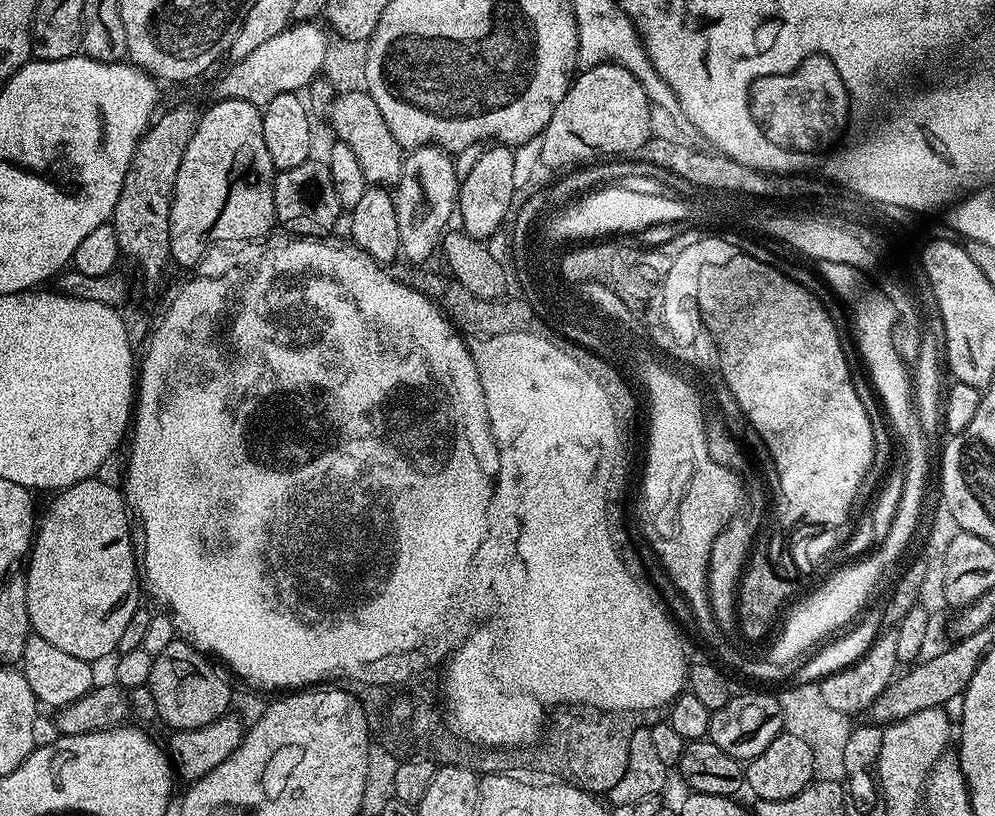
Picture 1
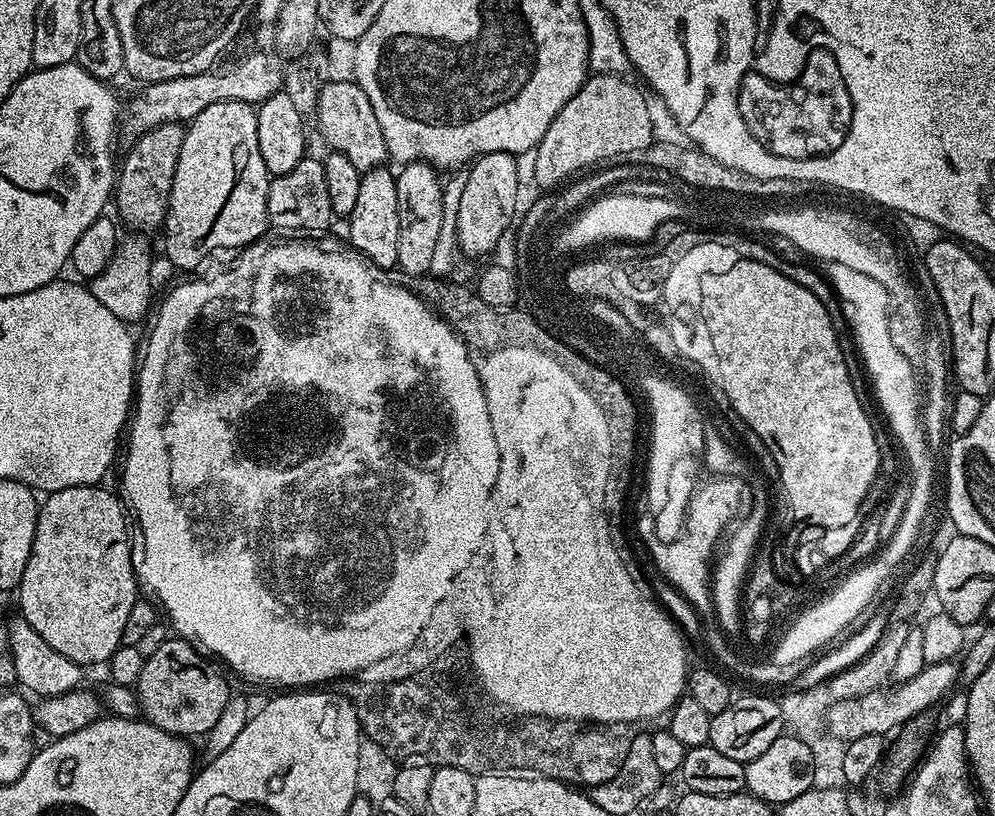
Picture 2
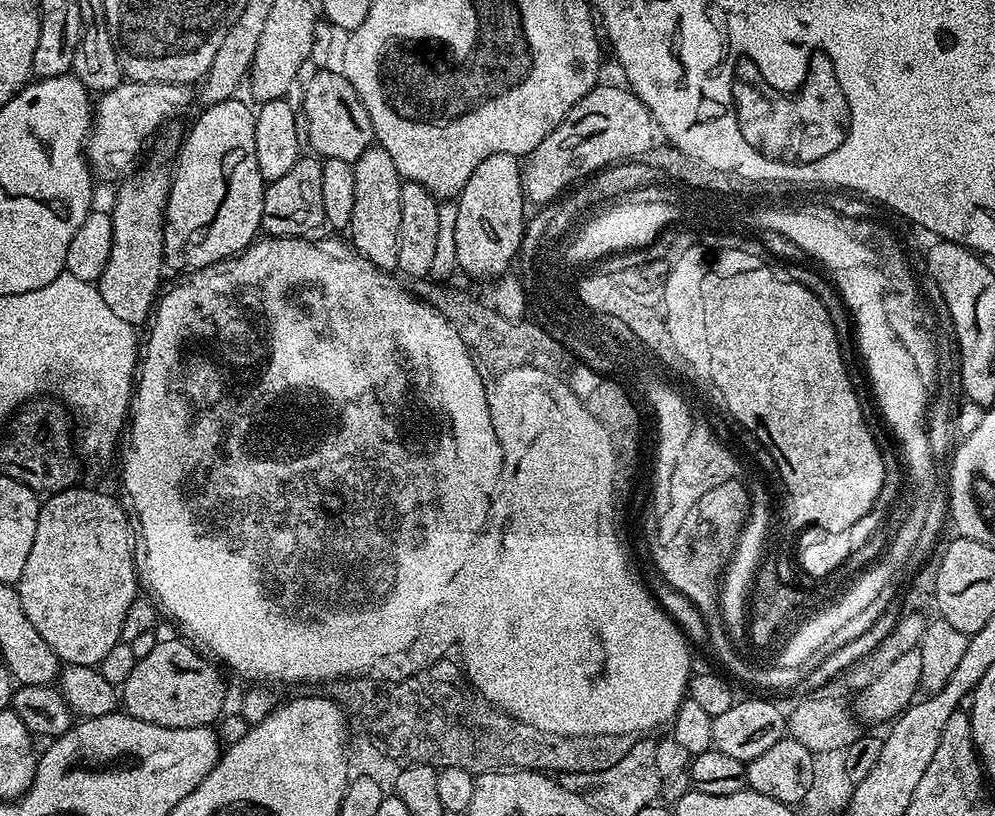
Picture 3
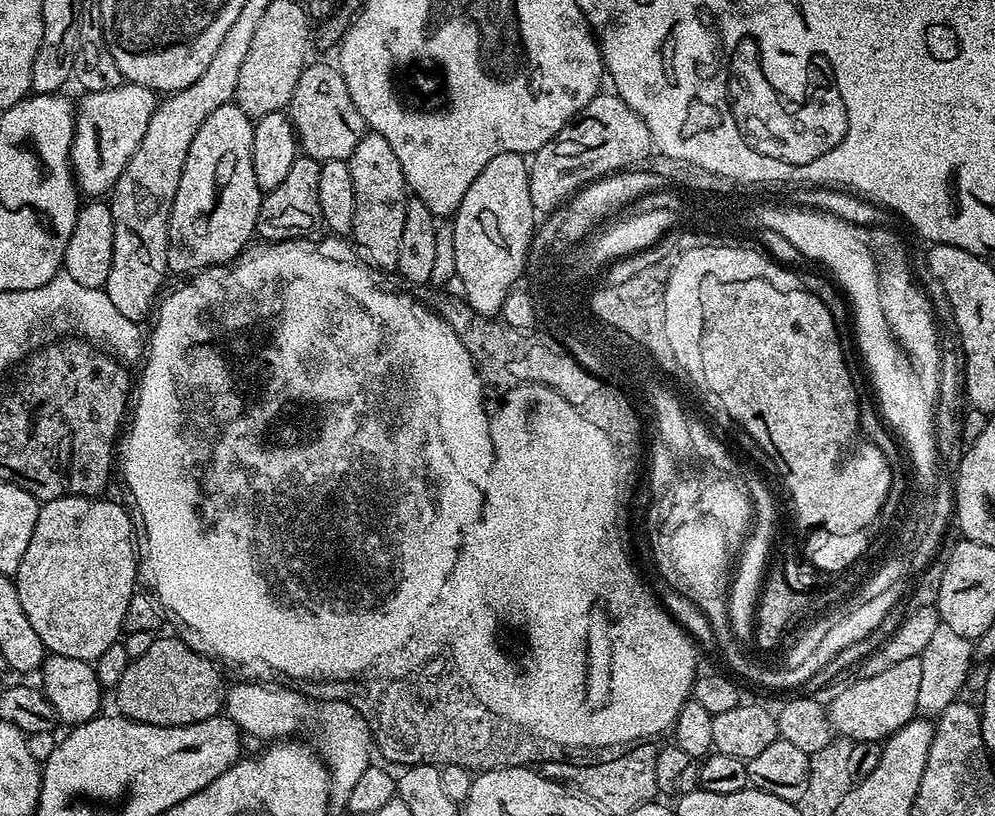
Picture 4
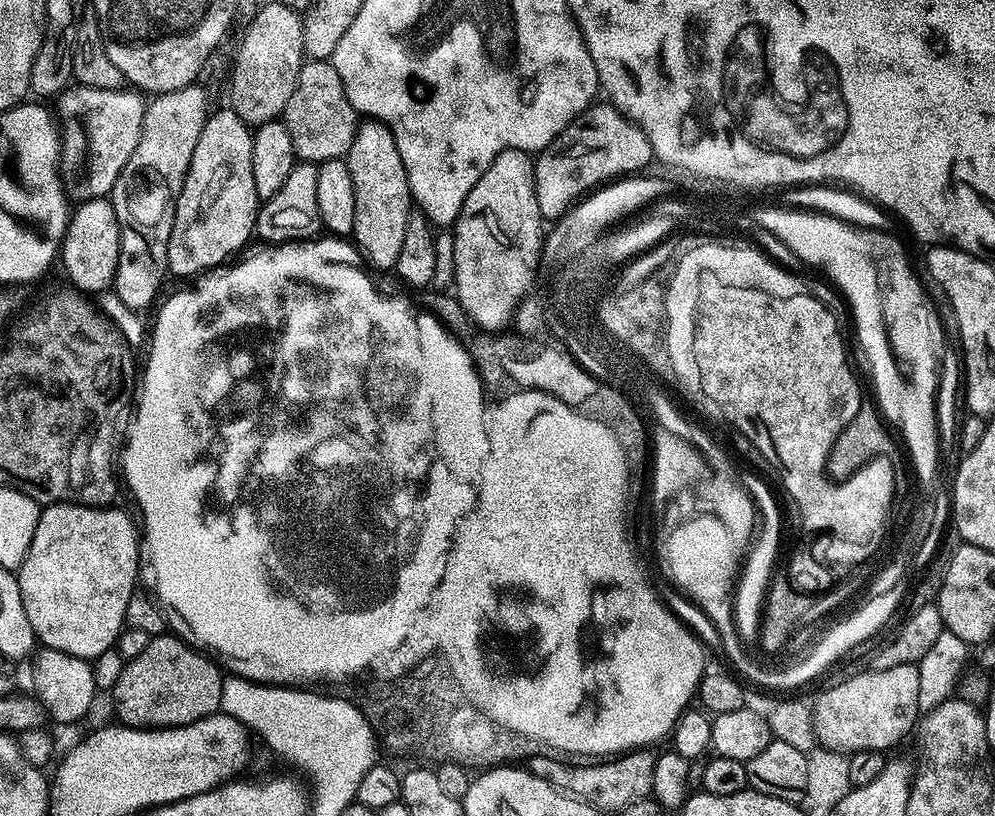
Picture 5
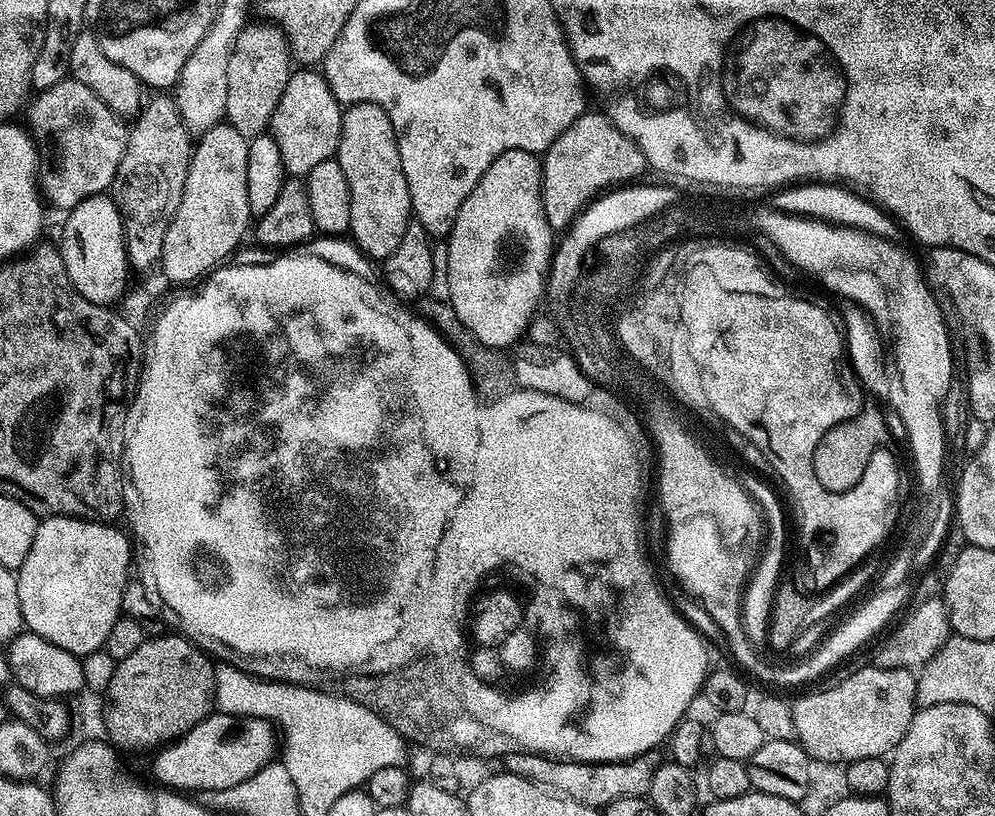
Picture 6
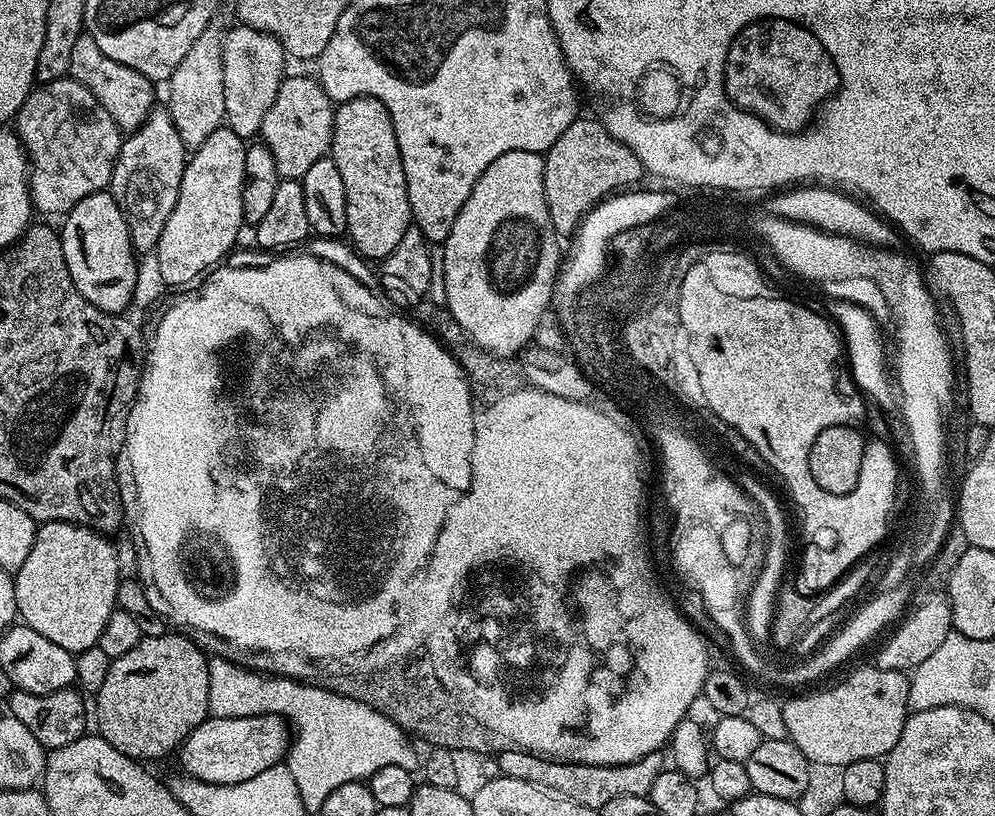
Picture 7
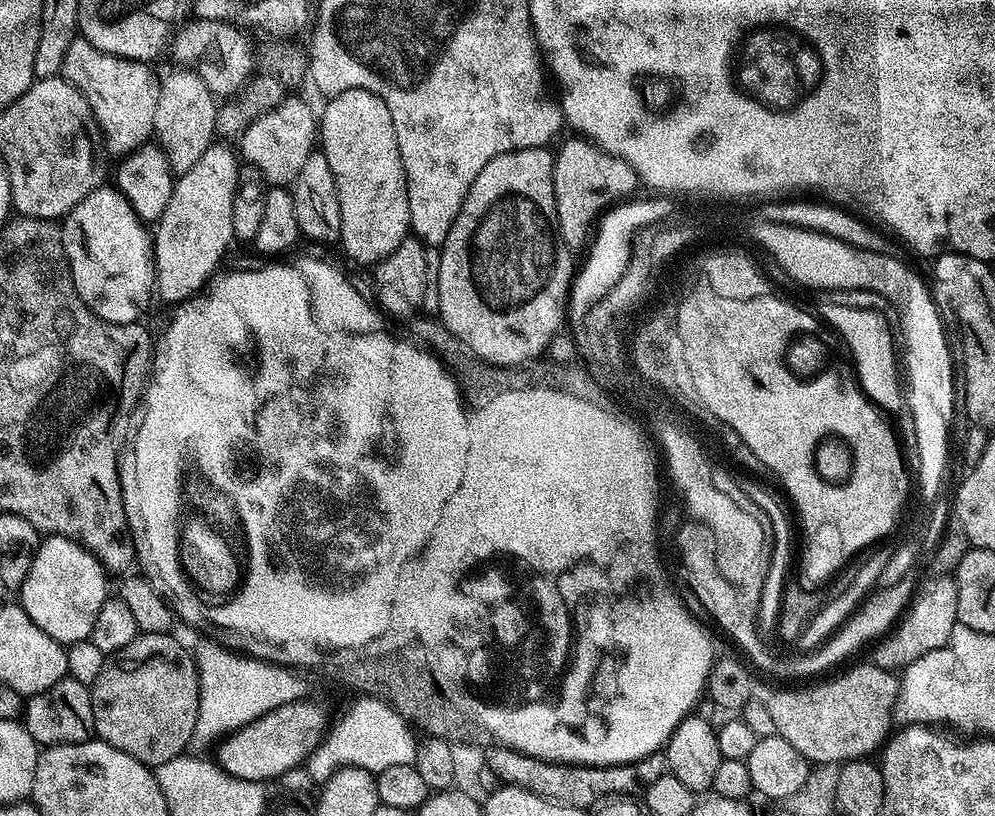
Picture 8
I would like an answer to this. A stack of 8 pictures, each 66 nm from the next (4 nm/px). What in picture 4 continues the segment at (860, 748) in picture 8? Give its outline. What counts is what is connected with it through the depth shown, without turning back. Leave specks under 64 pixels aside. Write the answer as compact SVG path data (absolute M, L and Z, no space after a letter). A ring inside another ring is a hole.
M920 657L905 658L890 666L890 670L882 670L882 674L873 676L860 676L856 678L849 688L844 688L832 700L832 705L827 705L828 722L832 726L833 733L840 732L848 742L883 742L889 736L893 736L902 726L906 726L918 716L918 688L921 685L922 662Z

